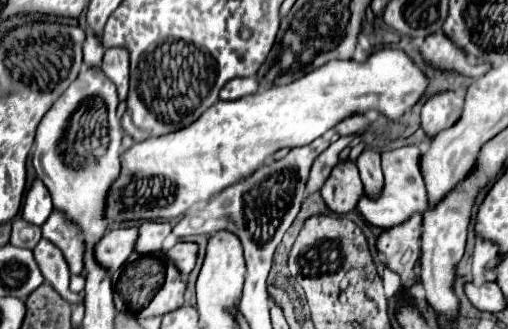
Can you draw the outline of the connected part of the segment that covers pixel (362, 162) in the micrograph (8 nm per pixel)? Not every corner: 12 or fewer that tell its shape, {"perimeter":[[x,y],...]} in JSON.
{"perimeter":[[379,153],[357,157],[365,197],[379,199],[385,183]]}

